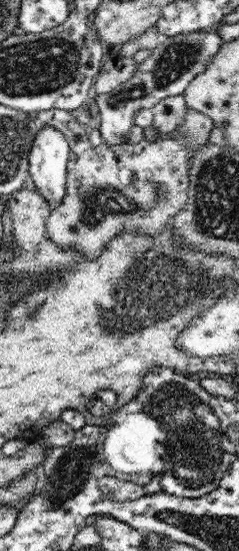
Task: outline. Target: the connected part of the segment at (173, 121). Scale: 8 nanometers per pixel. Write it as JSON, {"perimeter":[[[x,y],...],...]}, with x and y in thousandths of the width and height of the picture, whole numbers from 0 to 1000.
{"perimeter":[[[766,172],[682,180],[636,198],[644,220],[636,230],[682,247],[732,243],[774,221],[787,192]]]}

